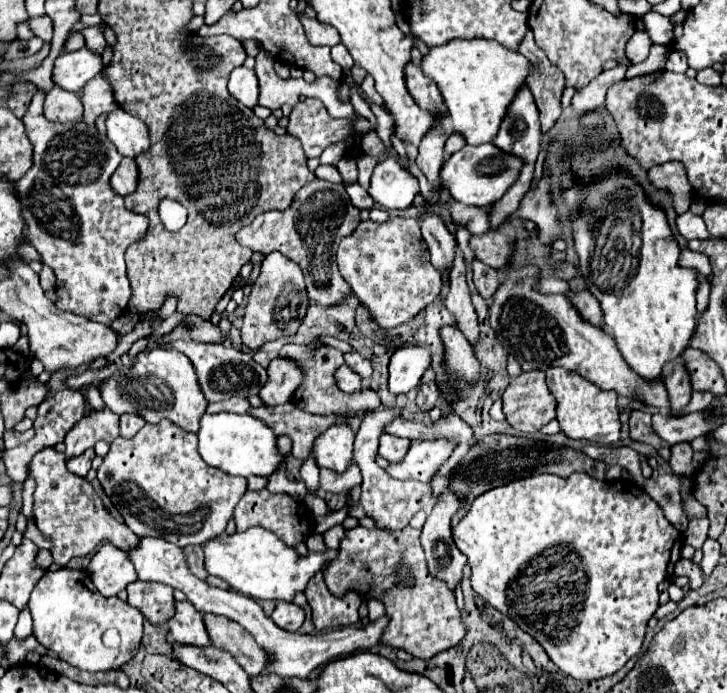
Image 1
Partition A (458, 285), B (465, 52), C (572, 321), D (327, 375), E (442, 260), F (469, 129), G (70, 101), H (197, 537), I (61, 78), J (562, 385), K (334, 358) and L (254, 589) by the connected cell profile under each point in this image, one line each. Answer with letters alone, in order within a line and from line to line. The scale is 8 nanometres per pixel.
A
B F
C
D K
E
G
H
I
J
L

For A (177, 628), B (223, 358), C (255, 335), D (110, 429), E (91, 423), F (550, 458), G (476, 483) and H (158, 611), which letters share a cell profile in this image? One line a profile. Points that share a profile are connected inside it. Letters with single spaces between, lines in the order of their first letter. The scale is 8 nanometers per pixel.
A
B
C
D E
F G
H

